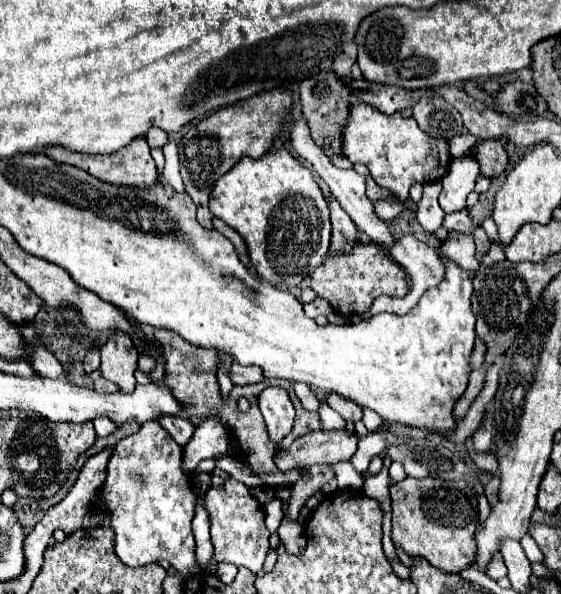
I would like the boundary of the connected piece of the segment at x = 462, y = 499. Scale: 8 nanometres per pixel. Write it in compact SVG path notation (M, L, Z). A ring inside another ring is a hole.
M410 479L390 485L392 497L392 541L410 557L422 557L432 567L446 573L458 573L470 567L476 555L476 523L478 505L472 487L464 481L440 479Z

